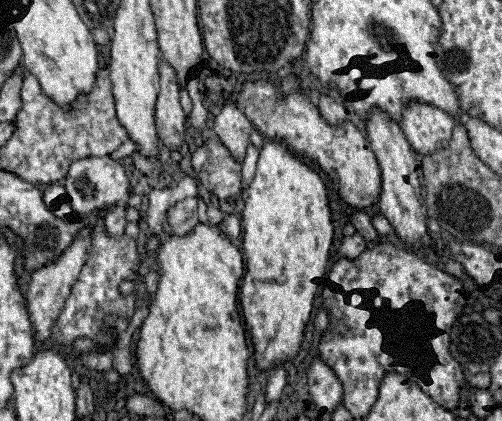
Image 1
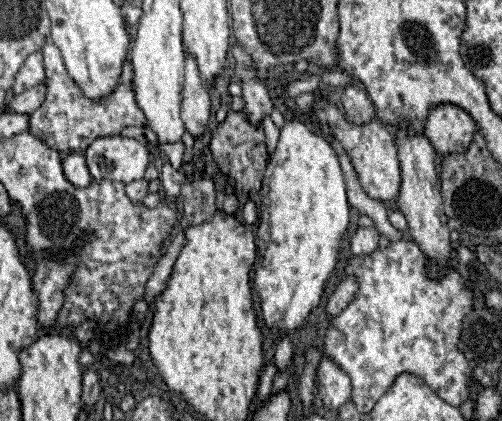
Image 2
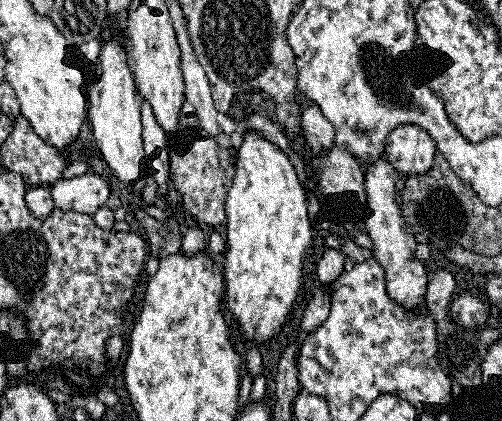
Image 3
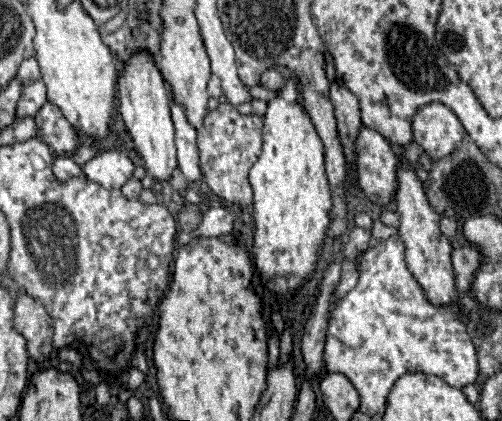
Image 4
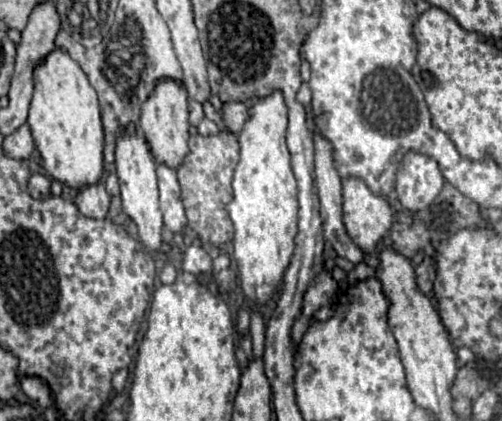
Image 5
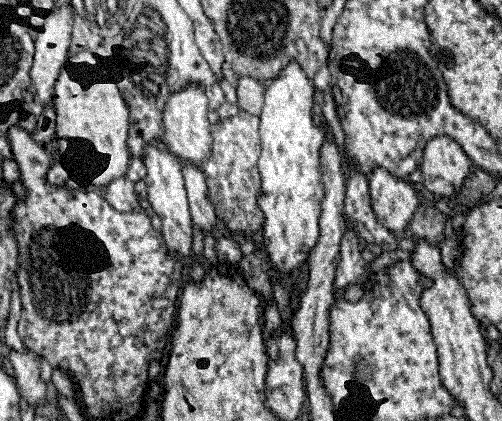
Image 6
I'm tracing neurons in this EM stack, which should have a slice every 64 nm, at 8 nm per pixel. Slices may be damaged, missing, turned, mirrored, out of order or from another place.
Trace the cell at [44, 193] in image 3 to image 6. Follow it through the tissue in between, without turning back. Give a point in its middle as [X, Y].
[58, 174]

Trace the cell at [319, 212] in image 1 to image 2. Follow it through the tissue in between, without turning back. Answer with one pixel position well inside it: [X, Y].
[304, 211]

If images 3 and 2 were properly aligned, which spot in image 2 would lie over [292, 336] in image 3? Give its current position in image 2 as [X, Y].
[322, 314]

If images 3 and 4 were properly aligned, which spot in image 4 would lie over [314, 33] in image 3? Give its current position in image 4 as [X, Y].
[338, 8]

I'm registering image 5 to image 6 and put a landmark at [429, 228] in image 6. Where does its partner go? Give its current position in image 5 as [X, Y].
[404, 249]

